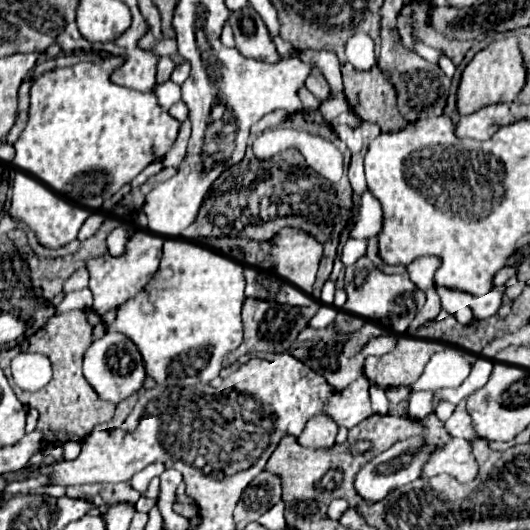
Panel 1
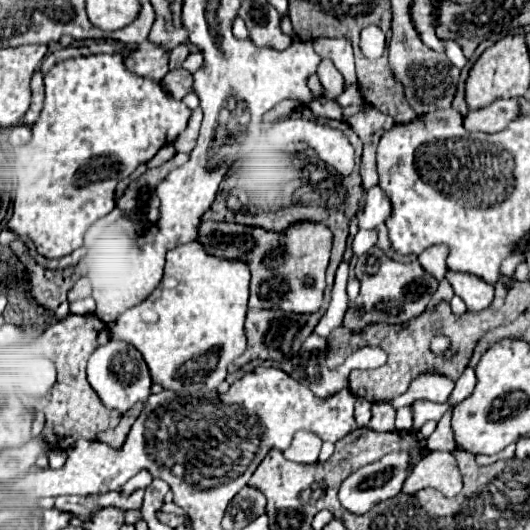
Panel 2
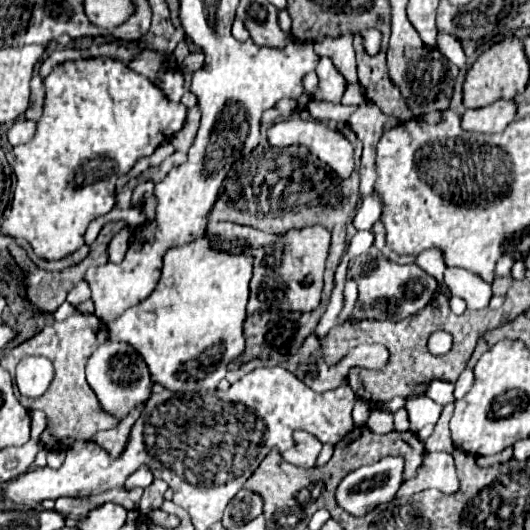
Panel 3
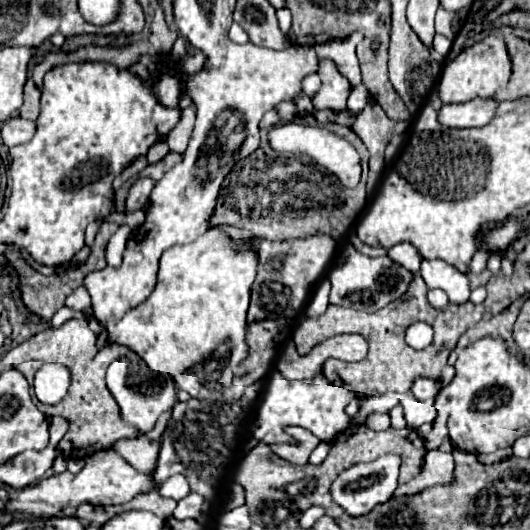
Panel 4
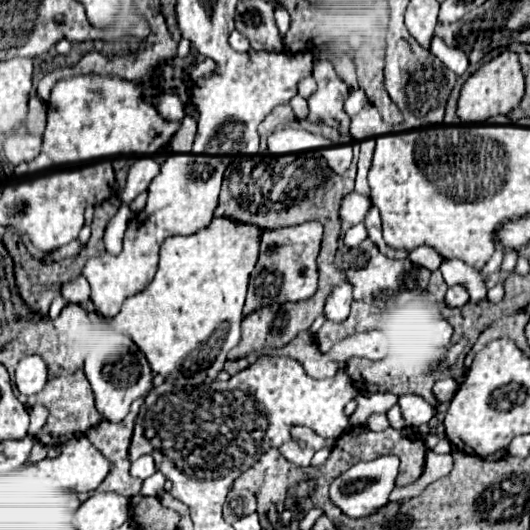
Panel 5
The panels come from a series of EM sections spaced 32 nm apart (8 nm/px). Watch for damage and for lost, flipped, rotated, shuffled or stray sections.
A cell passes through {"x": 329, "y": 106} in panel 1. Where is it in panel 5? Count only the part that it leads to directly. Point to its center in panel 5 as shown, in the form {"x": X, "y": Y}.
{"x": 358, "y": 101}

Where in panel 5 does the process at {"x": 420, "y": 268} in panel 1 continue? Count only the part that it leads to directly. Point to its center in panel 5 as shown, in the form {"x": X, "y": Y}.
{"x": 426, "y": 258}

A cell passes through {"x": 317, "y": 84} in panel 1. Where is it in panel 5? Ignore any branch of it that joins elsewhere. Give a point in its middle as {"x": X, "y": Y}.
{"x": 327, "y": 107}

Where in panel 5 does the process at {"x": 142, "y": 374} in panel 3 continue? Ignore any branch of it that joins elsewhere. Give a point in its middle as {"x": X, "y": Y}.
{"x": 124, "y": 375}

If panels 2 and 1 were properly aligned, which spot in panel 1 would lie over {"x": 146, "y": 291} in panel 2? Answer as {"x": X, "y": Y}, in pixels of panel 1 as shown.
{"x": 142, "y": 282}

